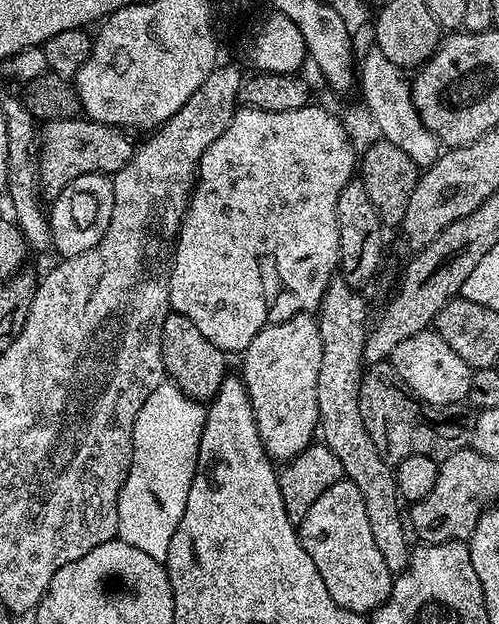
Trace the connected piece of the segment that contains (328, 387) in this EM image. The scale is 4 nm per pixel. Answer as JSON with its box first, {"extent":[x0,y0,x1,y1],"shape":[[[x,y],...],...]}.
{"extent":[317,277,409,573],"shape":[[[335,277],[325,289],[323,299],[317,308],[319,332],[321,333],[321,353],[323,354],[321,369],[317,373],[318,430],[321,432],[322,442],[333,453],[333,457],[337,457],[337,461],[341,461],[344,476],[350,483],[357,485],[357,489],[361,489],[361,501],[365,501],[365,514],[369,516],[369,530],[373,533],[373,541],[376,543],[377,549],[381,549],[381,557],[385,557],[385,565],[392,573],[402,573],[406,571],[409,562],[408,528],[405,523],[405,528],[403,528],[403,523],[399,520],[401,500],[395,484],[395,473],[392,464],[384,459],[383,454],[373,445],[373,441],[365,429],[365,423],[361,421],[359,409],[359,381],[365,367],[363,362],[363,340],[365,338],[363,321],[367,317],[367,303],[359,295],[362,294],[356,288],[350,287],[342,277]]]}

